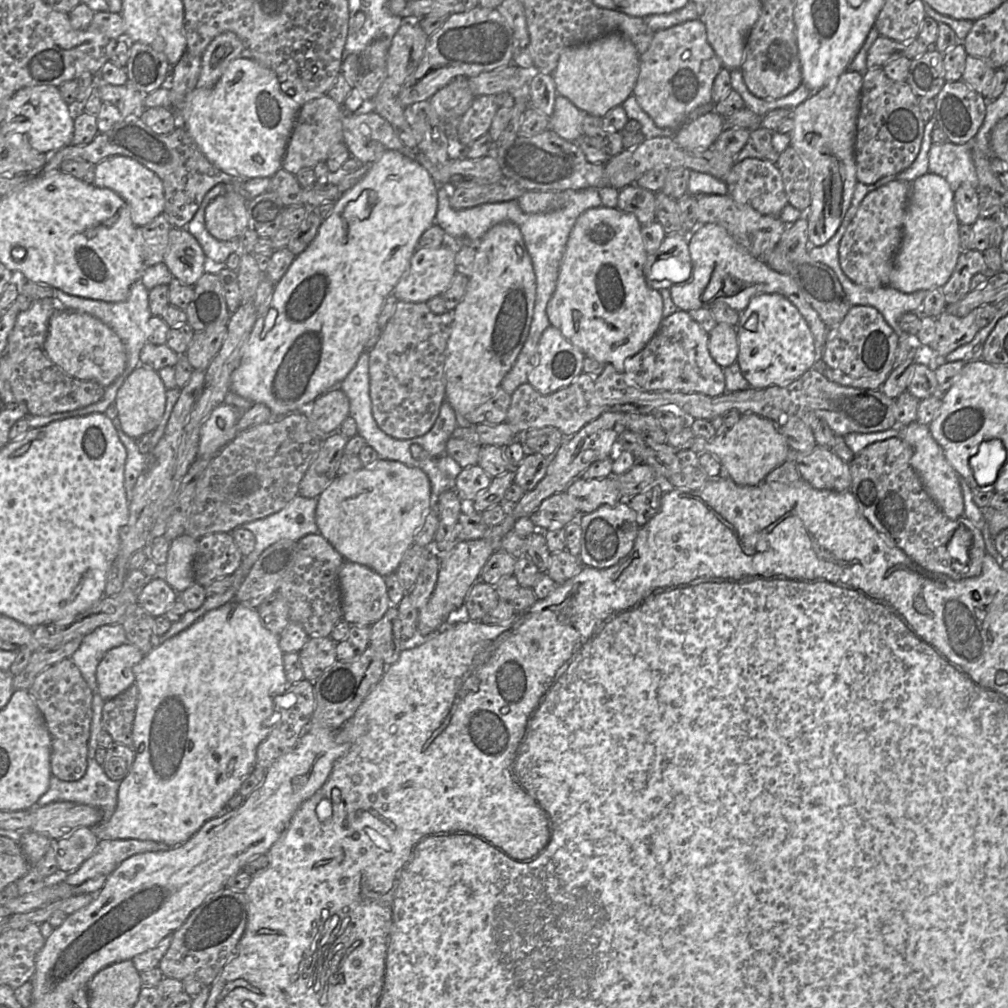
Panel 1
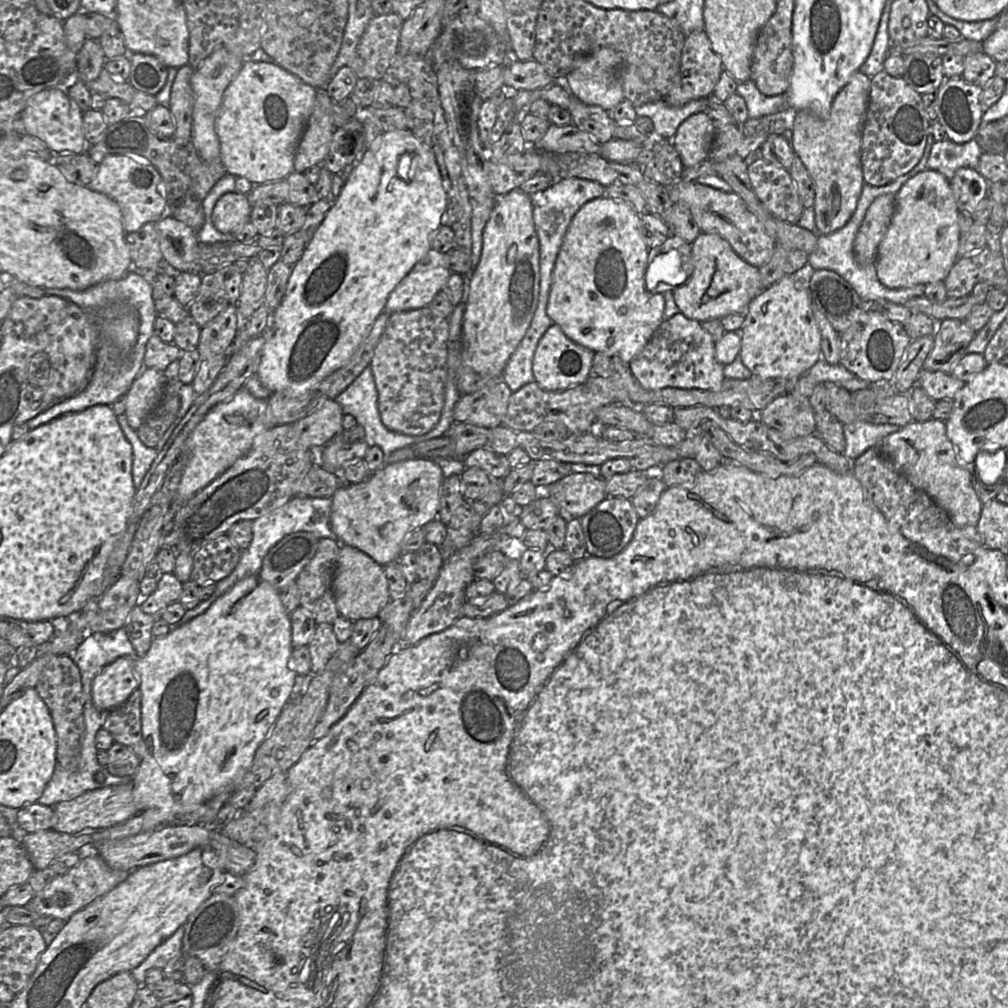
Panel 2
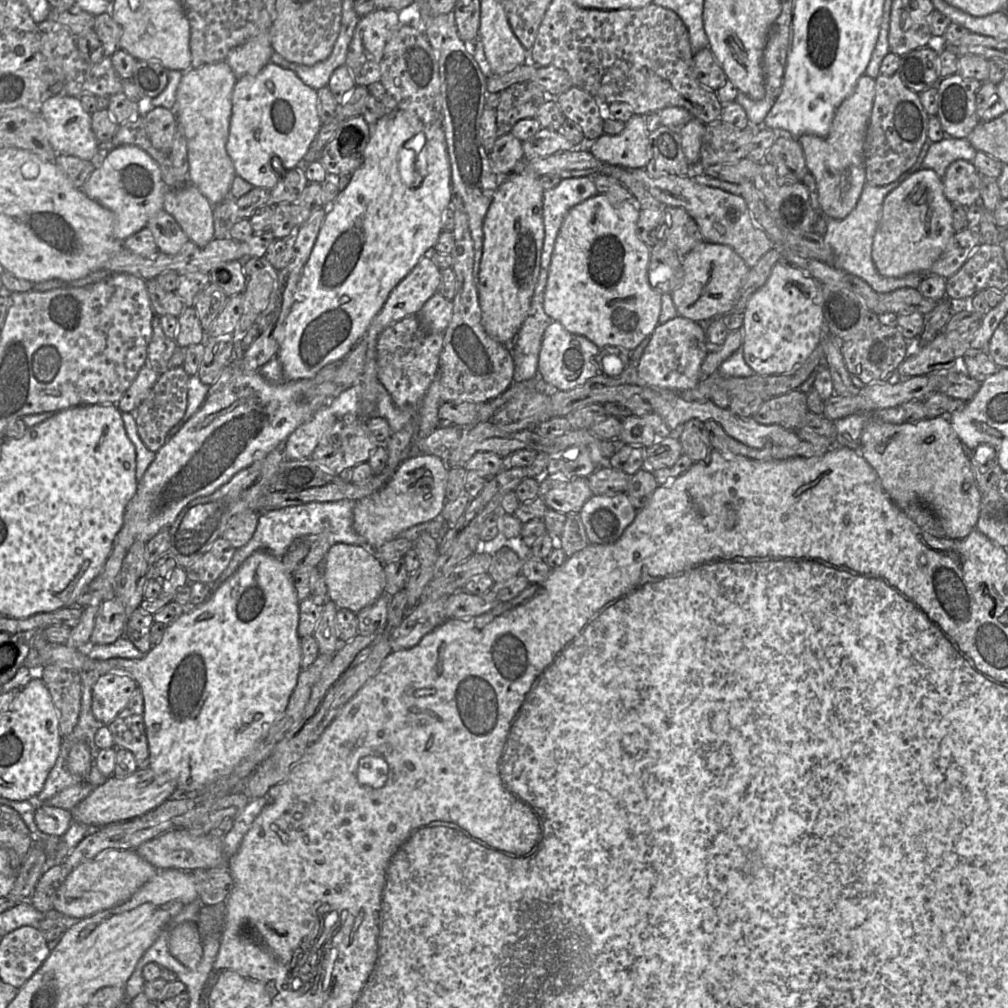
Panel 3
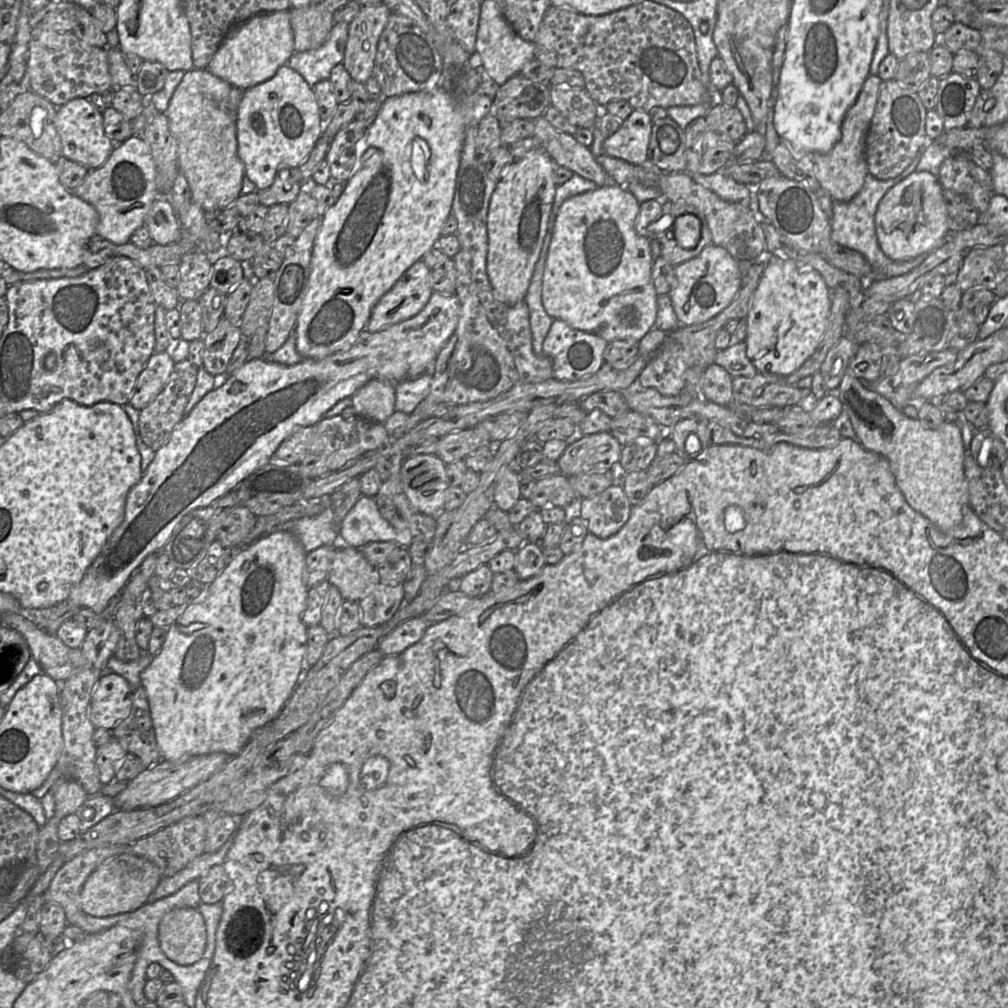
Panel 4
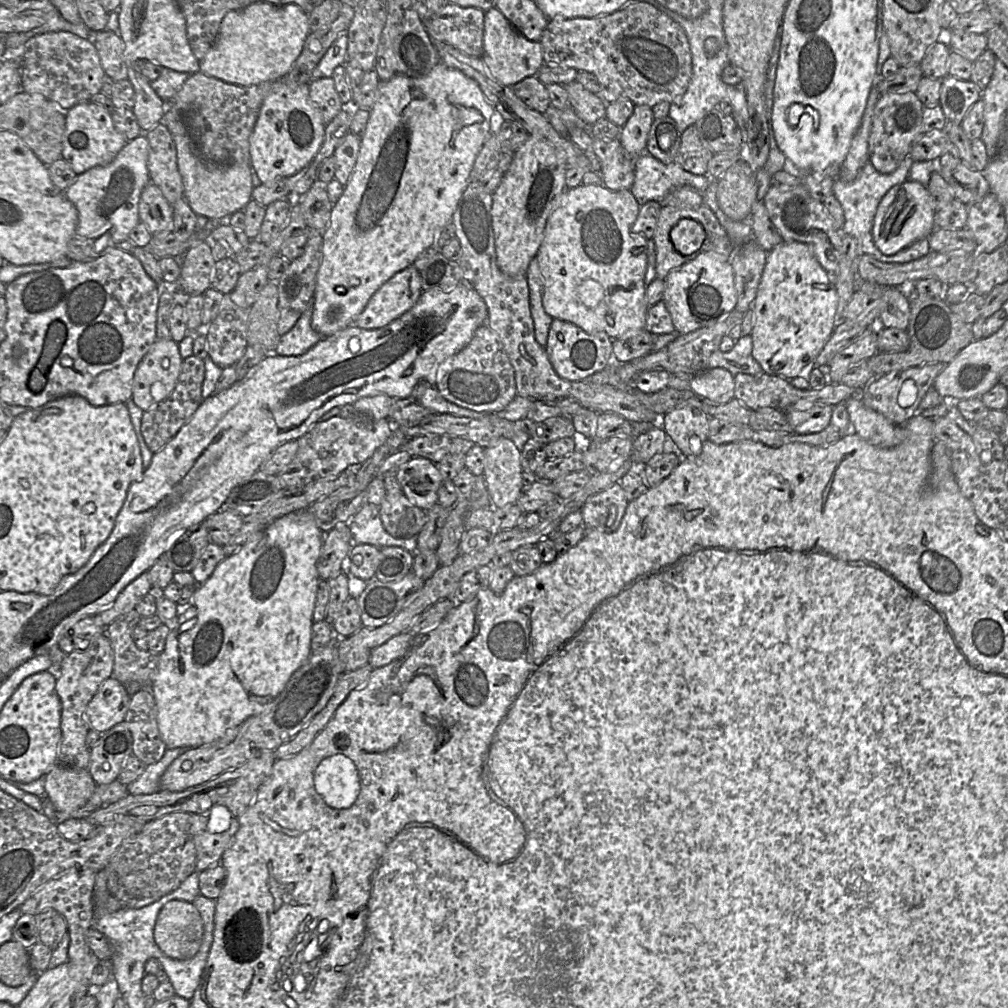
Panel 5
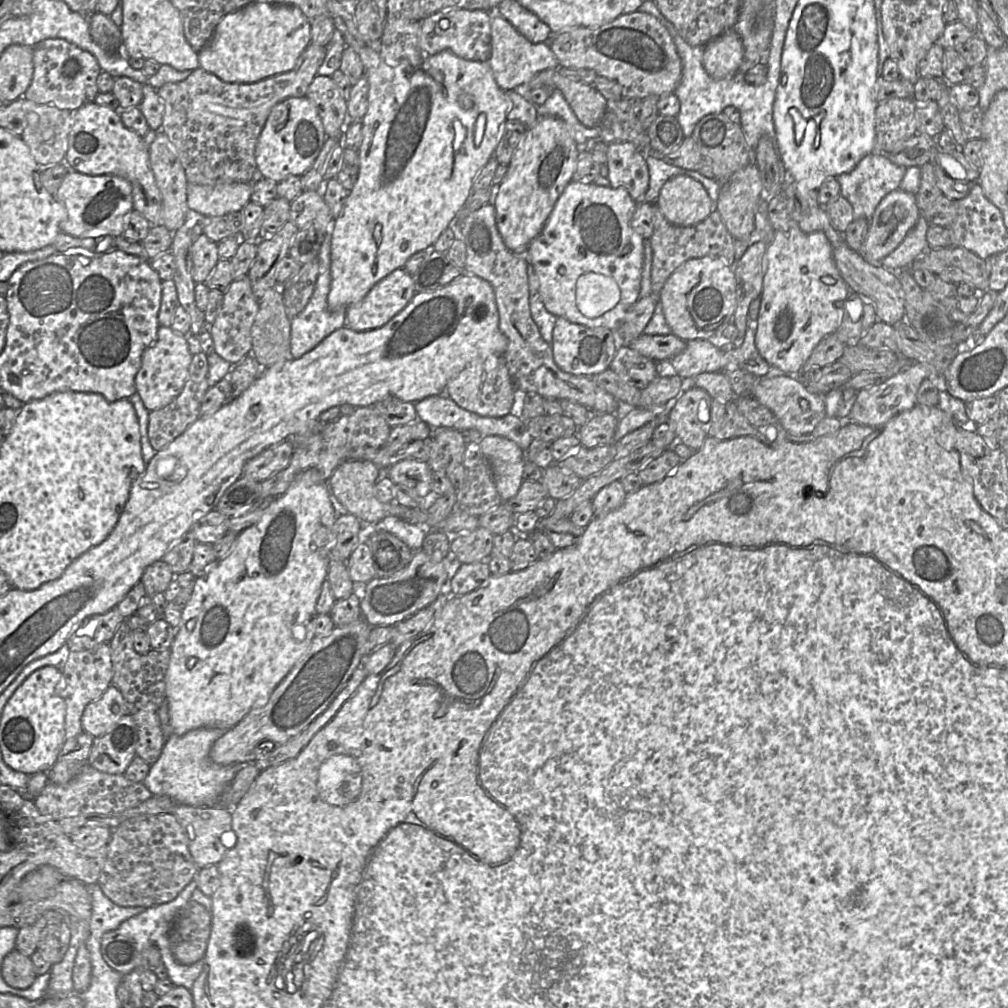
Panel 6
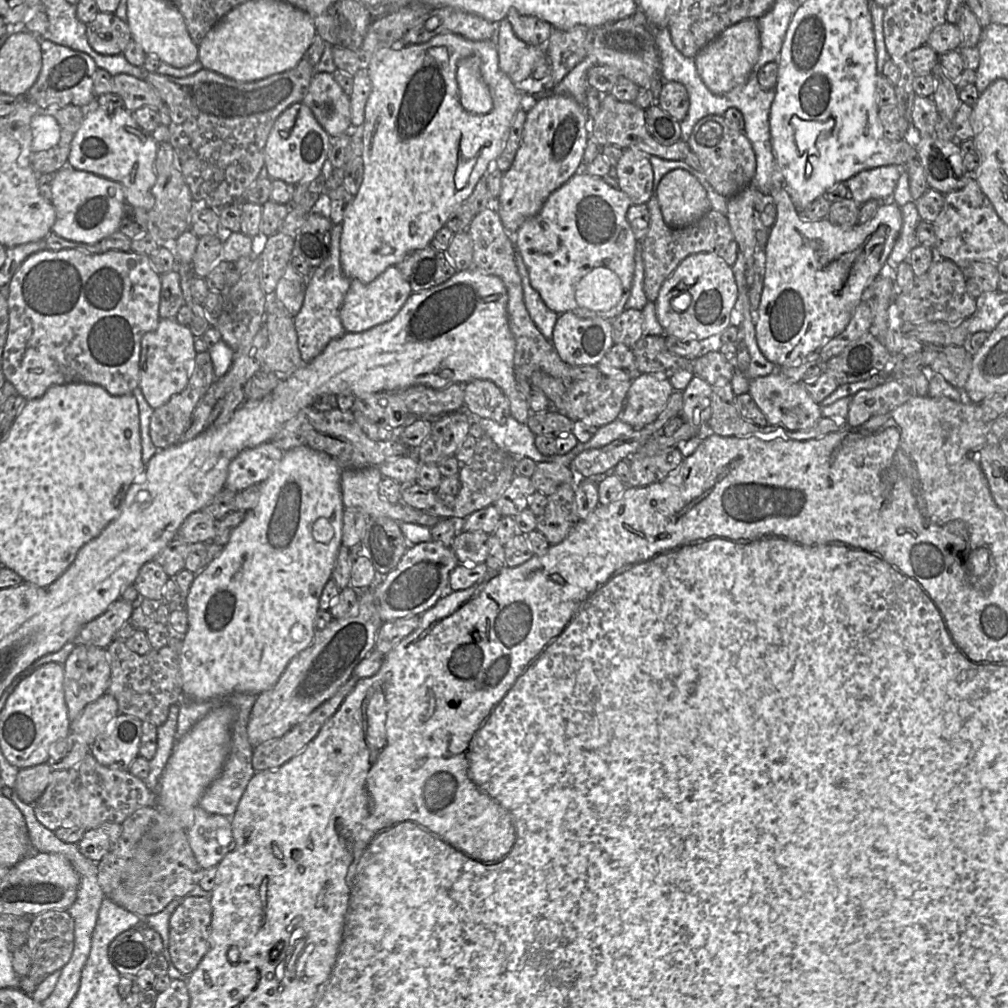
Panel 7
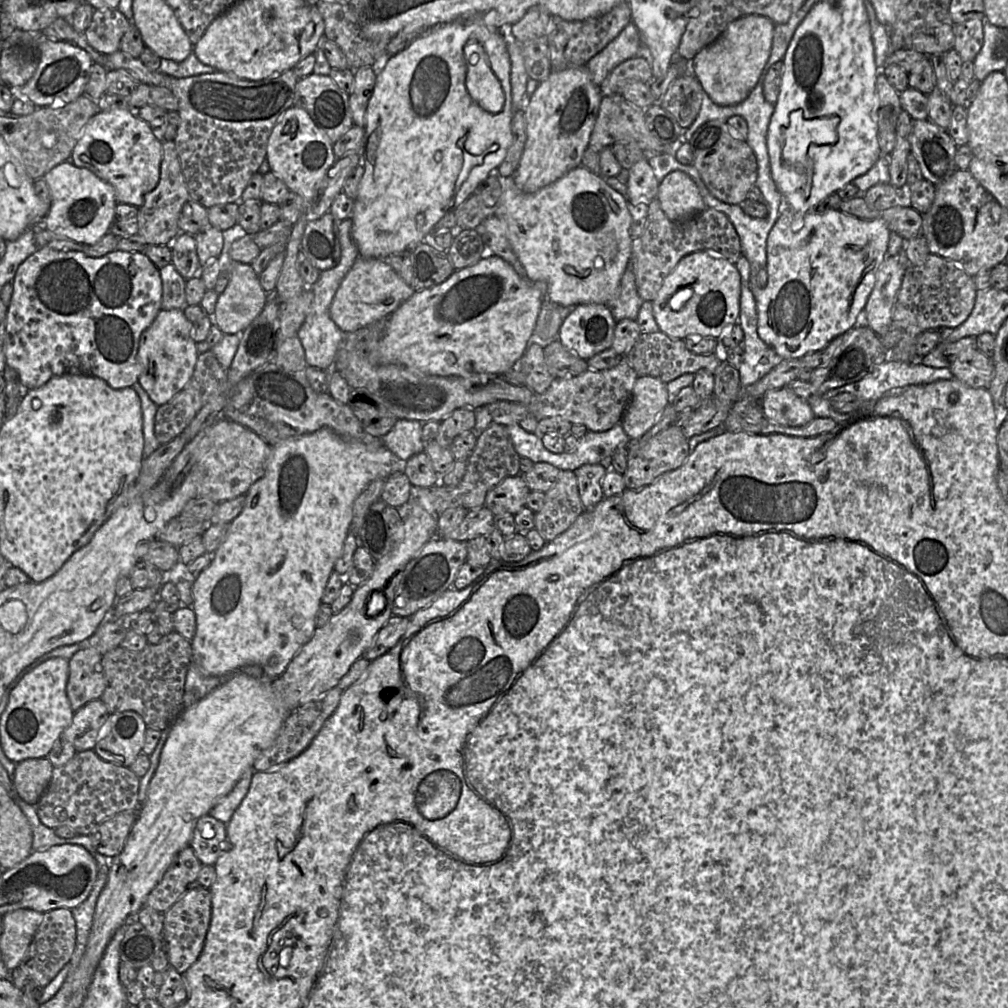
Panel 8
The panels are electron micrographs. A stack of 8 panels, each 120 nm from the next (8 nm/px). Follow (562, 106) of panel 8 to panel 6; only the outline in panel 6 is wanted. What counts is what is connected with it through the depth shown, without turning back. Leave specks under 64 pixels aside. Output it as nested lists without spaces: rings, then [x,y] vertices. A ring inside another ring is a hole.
[[[540,117],[532,128],[527,129],[522,142],[511,157],[494,201],[496,227],[510,251],[525,254],[530,242],[540,233],[558,197],[572,180],[578,153],[579,150],[571,136],[571,130],[561,119]]]

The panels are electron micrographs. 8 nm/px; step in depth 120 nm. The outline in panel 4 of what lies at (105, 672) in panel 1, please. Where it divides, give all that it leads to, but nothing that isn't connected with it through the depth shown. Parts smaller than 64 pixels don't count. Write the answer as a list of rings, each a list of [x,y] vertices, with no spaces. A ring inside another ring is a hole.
[[[106,672],[99,679],[89,704],[89,718],[96,728],[113,730],[130,713],[133,687],[114,672]]]

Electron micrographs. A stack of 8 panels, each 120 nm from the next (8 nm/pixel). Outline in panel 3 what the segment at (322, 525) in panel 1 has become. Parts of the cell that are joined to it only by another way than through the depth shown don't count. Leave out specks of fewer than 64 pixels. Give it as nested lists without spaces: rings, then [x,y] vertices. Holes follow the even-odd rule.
[[[413,455],[401,463],[381,490],[356,501],[353,528],[365,539],[366,546],[376,550],[399,537],[403,531],[438,518],[446,503],[448,471],[437,456]]]

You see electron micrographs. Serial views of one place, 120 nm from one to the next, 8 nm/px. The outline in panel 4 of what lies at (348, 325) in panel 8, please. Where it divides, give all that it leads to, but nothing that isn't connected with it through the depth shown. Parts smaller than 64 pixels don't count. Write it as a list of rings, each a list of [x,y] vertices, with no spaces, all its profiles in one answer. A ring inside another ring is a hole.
[[[419,260],[379,299],[366,330],[380,332],[414,317],[426,306],[433,292],[431,269]]]

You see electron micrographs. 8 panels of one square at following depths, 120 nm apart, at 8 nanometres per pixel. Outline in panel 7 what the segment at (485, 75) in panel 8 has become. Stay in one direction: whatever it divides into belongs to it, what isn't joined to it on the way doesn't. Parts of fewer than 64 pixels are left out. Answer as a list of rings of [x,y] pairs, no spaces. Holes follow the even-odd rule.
[[[468,56],[458,62],[456,79],[461,103],[467,112],[485,115],[491,111],[492,98],[482,79],[477,56]]]

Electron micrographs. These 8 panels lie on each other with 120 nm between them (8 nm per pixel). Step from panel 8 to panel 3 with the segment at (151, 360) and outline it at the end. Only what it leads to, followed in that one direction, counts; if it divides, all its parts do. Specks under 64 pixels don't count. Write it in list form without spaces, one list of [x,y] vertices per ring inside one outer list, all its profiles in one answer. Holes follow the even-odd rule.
[[[145,364],[117,403],[118,409],[122,413],[134,413],[137,407],[151,392],[160,373]]]

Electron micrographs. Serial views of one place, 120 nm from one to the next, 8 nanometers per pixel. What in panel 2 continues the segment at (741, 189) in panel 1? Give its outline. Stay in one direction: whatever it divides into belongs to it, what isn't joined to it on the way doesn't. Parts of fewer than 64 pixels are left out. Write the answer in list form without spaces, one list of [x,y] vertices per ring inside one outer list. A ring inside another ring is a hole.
[[[758,158],[748,165],[748,174],[758,199],[771,215],[790,224],[799,222],[804,207],[789,171]]]

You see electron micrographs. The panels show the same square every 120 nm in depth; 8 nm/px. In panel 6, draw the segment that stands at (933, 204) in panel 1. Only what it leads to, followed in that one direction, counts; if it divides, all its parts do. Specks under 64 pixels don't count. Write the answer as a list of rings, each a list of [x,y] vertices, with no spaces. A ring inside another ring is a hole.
[[[896,189],[887,194],[876,207],[870,219],[870,226],[865,241],[859,253],[871,264],[879,264],[904,240],[907,233],[916,224],[920,209],[916,203],[915,195],[902,189]]]

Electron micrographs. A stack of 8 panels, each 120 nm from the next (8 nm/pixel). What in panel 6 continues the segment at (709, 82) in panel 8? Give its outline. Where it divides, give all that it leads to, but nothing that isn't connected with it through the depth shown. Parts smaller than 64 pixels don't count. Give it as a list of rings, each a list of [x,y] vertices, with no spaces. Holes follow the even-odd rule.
[[[727,30],[705,45],[703,66],[710,77],[721,80],[732,77],[743,58],[744,47],[740,35],[734,30]]]

